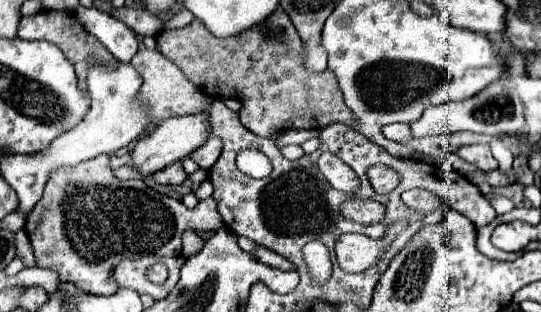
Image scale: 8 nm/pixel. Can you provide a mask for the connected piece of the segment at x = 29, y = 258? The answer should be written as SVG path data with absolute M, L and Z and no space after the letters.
M26 229L16 231L16 257L22 259L24 267L36 267L36 259L34 259L32 245L30 245L28 235L26 235Z

